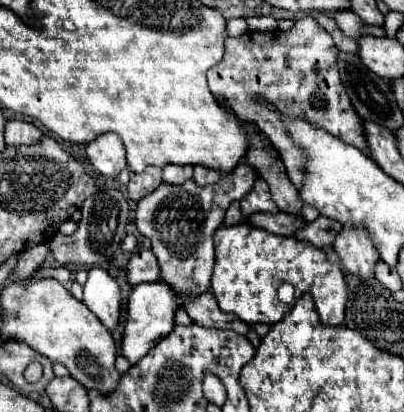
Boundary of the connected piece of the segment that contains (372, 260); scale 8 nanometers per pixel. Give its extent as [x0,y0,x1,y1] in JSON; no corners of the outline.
[334,228,380,280]

